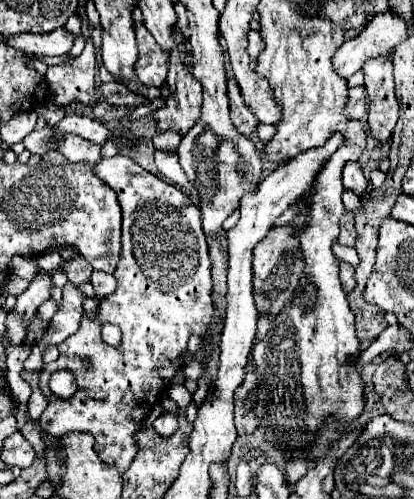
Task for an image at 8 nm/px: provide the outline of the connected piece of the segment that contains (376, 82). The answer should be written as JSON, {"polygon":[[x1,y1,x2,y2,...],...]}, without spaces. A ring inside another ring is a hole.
{"polygon":[[386,57,366,61,364,85,368,93,368,125,378,143,386,143,398,121,392,63]]}

